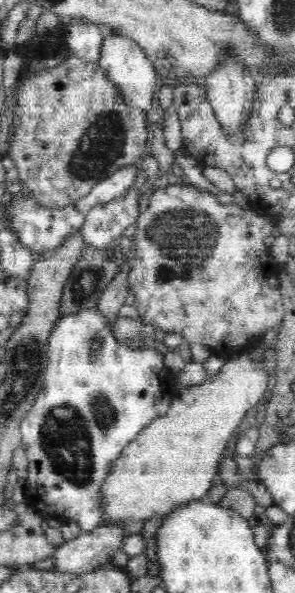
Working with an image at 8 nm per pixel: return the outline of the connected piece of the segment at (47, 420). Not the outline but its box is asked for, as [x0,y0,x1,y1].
[20,307,177,532]

